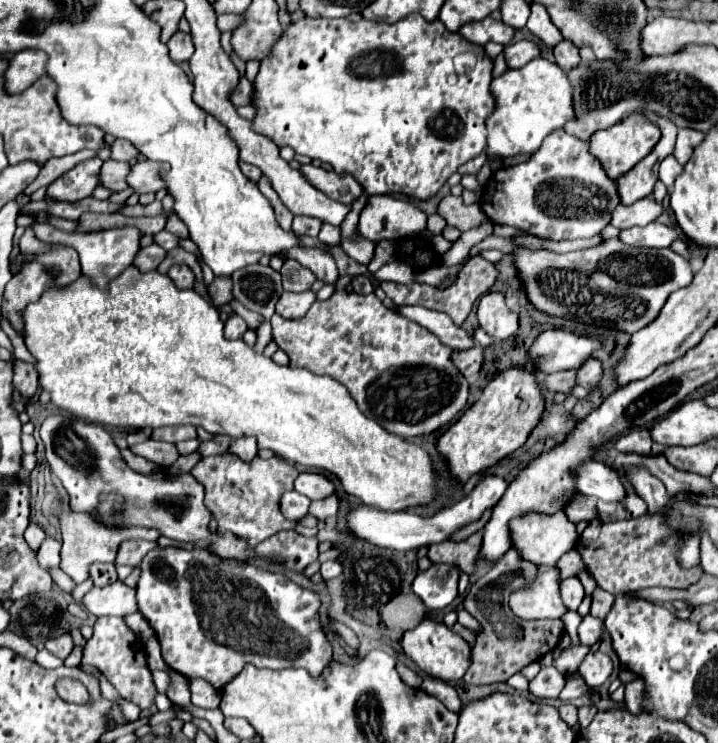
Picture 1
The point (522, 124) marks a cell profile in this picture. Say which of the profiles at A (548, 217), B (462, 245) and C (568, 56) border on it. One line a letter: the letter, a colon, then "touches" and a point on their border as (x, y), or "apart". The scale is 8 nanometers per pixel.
A: touches (544, 139)
B: apart
C: touches (561, 67)

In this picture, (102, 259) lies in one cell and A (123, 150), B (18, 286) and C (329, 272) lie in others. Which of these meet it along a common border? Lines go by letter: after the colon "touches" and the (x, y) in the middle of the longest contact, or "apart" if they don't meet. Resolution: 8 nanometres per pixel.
A: apart
B: touches (64, 245)
C: apart

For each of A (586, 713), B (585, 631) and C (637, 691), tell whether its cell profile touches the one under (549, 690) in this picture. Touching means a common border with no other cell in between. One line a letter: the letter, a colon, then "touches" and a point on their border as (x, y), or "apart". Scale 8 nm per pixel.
A: apart
B: apart
C: apart

